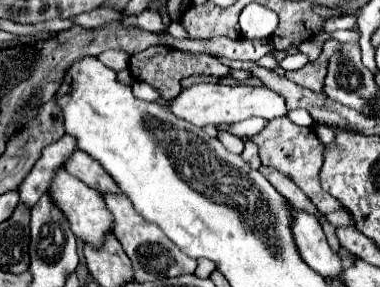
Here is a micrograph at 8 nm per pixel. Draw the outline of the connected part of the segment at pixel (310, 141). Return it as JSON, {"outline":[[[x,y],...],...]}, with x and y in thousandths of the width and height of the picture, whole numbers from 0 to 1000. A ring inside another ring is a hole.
{"outline":[[[732,408],[721,422],[705,429],[705,443],[695,456],[684,456],[679,470],[663,477],[663,491],[679,505],[684,519],[684,554],[689,575],[711,575],[721,589],[732,589],[742,610],[763,617],[811,686],[816,700],[837,721],[837,735],[847,735],[853,749],[900,728],[900,714],[863,672],[853,672],[837,645],[837,589],[853,561],[853,526],[858,505],[847,505],[826,463],[826,449],[816,443],[789,443],[774,436],[758,408]]]}

